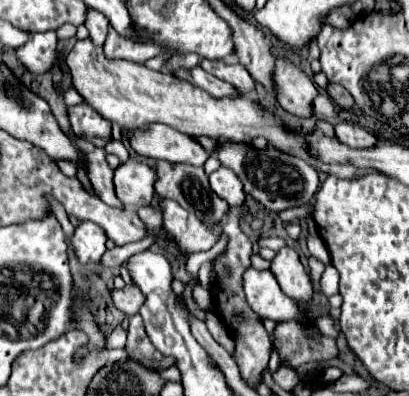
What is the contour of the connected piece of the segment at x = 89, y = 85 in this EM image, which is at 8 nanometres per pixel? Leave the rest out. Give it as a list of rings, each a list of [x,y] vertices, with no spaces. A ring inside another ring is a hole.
[[[80,40],[66,56],[66,64],[72,74],[72,86],[84,98],[84,102],[90,104],[108,122],[114,122],[126,130],[142,128],[148,122],[164,122],[184,134],[210,136],[212,140],[228,138],[234,142],[250,142],[262,134],[272,142],[274,148],[280,148],[282,152],[290,152],[294,156],[304,156],[316,170],[322,170],[326,174],[334,174],[340,178],[358,178],[374,172],[374,170],[360,170],[348,164],[314,162],[306,154],[308,148],[300,144],[302,138],[298,138],[298,134],[288,134],[282,128],[282,124],[262,104],[254,102],[252,98],[248,96],[214,98],[202,88],[192,86],[190,82],[184,82],[182,78],[176,78],[168,72],[154,72],[134,62],[108,60],[104,52],[98,46],[94,46],[90,40]]]

